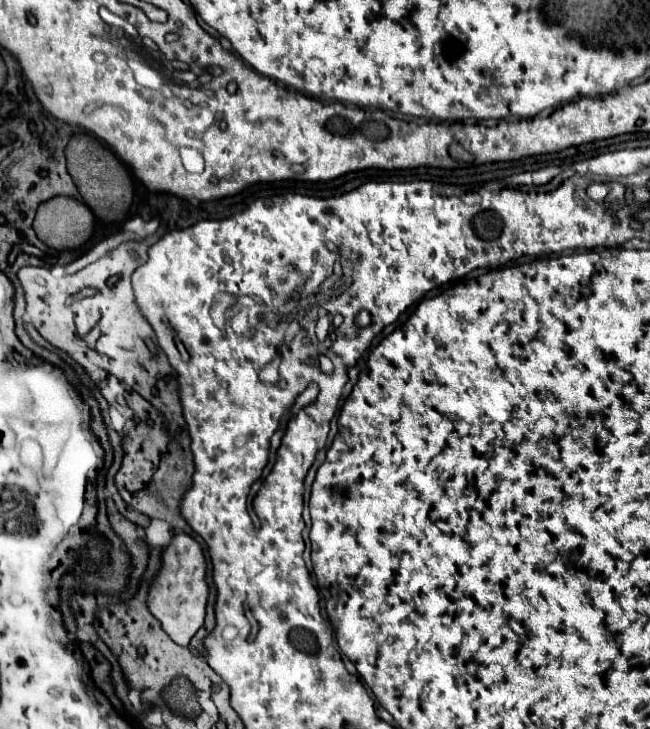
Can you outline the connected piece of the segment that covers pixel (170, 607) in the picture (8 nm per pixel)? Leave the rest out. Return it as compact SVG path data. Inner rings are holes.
M187 533L173 535L171 543L163 551L163 569L153 579L151 585L149 611L161 621L163 631L167 631L167 635L177 645L189 645L191 637L203 627L205 605L209 597L209 585L205 581L205 575L207 575L207 561L201 545ZM197 575L199 575L199 585L197 585Z

